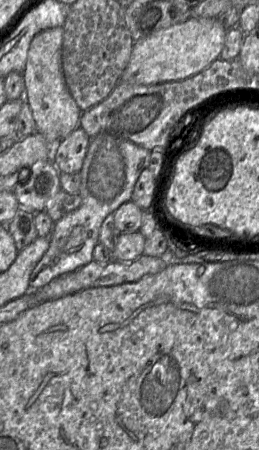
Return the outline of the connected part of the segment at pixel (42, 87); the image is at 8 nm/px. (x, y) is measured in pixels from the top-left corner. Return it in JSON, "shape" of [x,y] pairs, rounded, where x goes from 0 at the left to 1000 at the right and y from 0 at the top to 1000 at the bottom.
{"shape":[[[243,60],[158,69],[116,96],[100,149],[89,162],[97,200],[93,222],[108,229],[139,276],[139,293],[170,302],[185,318],[212,324],[282,289],[305,282],[320,247],[270,209],[239,158]]]}

